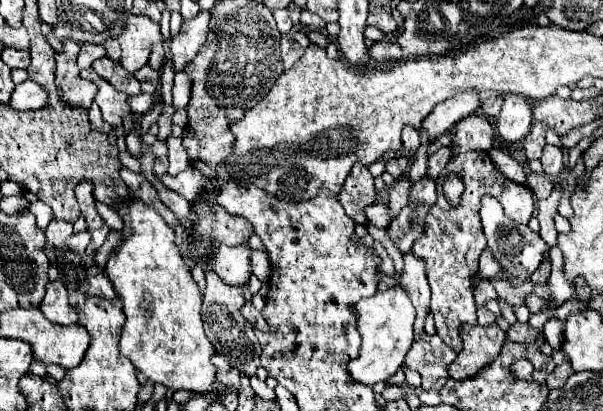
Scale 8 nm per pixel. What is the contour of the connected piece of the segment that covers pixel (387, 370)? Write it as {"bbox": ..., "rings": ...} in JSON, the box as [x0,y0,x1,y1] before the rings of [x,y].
{"bbox":[347,286,415,386],"rings":[[[395,286],[387,292],[377,292],[371,298],[363,298],[357,304],[357,312],[359,312],[359,334],[363,336],[363,344],[359,356],[347,364],[347,372],[355,382],[373,386],[377,382],[389,380],[401,368],[405,354],[413,342],[415,308],[407,298],[405,290],[401,286]]]}

